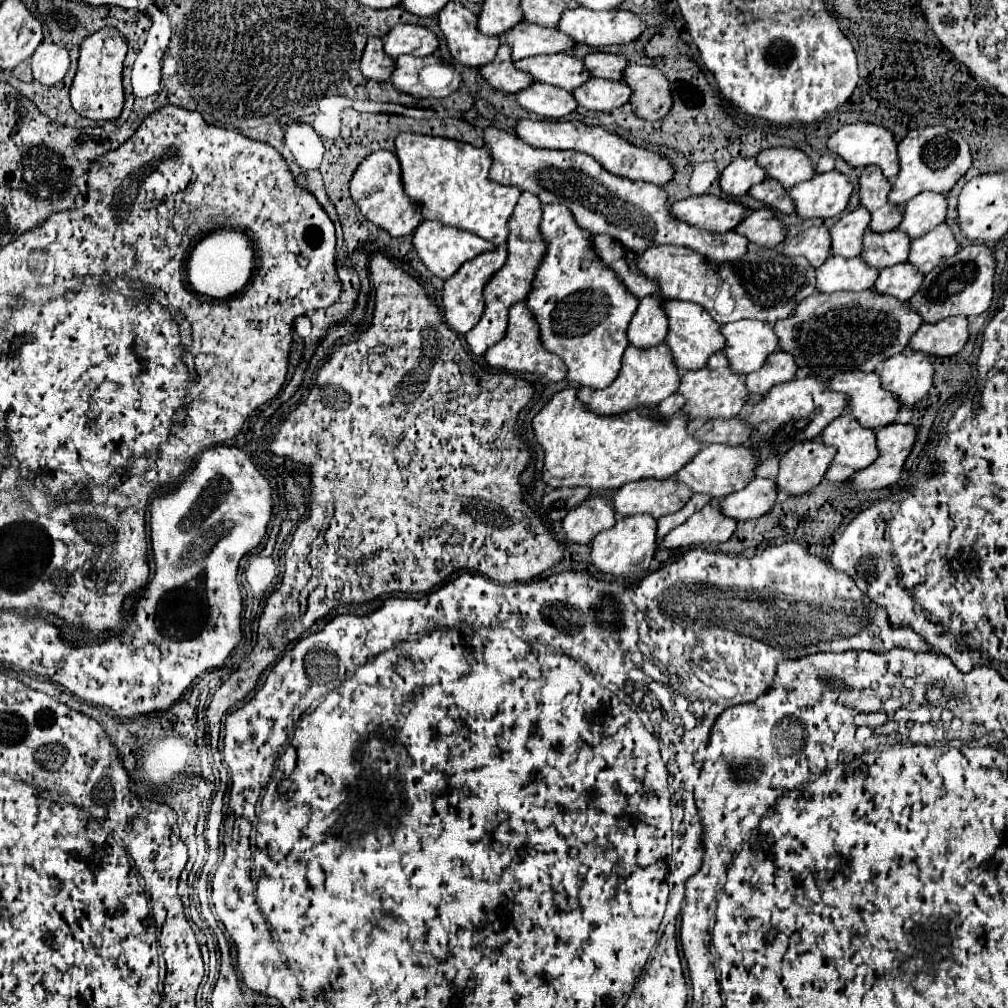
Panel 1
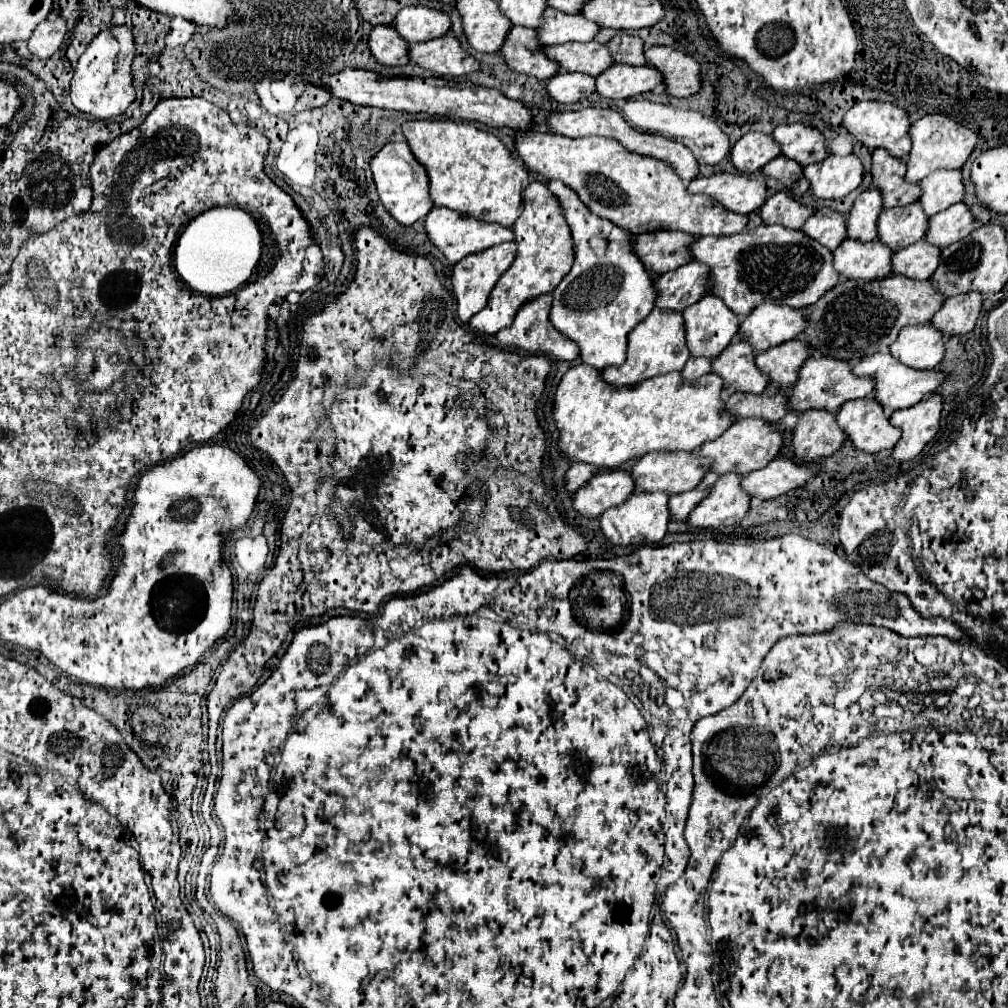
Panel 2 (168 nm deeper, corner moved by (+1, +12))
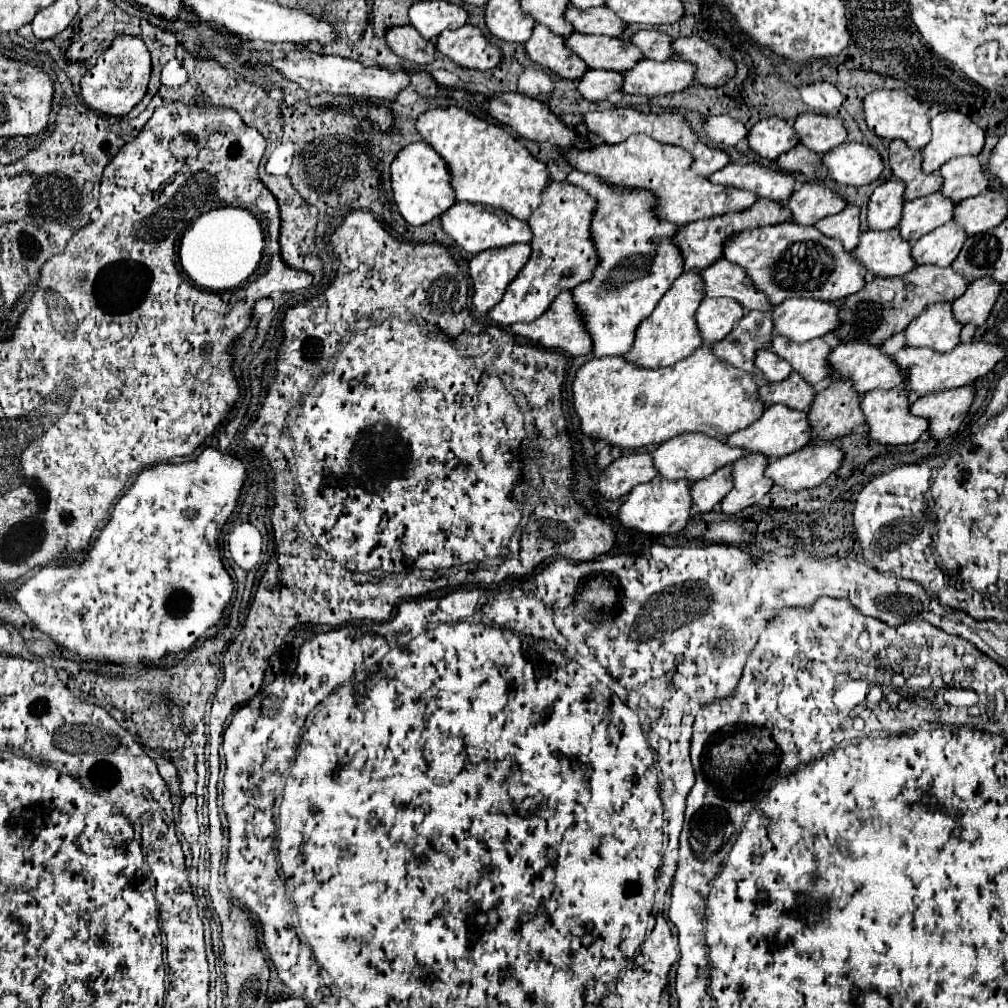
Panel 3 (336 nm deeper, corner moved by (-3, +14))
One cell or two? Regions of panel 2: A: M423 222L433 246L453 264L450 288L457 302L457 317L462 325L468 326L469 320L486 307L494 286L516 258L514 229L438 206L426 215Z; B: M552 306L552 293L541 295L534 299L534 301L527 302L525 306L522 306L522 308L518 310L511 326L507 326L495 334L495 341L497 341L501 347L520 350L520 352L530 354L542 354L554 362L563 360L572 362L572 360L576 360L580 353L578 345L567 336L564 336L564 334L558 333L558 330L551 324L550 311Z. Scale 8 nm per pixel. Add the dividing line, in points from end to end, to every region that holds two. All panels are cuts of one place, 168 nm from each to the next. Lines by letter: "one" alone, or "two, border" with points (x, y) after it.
A: two, border (514, 241), (497, 243), (480, 251), (470, 253), (453, 265)
B: one

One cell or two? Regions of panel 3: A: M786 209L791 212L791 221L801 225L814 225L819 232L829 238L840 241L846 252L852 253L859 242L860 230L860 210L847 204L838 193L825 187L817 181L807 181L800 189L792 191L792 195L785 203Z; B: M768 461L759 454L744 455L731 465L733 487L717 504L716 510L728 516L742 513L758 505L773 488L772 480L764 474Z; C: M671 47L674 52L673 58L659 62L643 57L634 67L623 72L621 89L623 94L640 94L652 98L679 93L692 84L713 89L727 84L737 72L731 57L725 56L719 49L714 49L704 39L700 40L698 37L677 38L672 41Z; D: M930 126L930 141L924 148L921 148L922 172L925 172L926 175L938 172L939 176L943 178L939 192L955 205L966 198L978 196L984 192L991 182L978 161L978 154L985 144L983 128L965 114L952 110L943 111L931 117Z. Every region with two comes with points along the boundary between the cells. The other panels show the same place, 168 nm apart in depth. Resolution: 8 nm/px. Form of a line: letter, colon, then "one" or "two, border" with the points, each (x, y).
A: two, border (847, 205), (835, 213), (821, 217), (813, 224)
B: one
C: two, border (673, 58), (683, 59), (694, 67), (692, 78), (694, 83)
D: two, border (977, 157), (975, 155), (964, 155), (948, 159), (938, 171)

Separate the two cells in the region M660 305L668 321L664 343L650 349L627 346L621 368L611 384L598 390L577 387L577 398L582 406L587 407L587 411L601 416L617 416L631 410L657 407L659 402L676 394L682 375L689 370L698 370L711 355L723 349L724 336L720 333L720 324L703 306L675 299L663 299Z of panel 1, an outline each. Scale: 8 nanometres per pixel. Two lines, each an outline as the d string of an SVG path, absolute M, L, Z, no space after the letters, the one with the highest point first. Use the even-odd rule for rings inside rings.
M663 299L660 305L668 321L664 343L671 351L672 361L679 375L684 375L689 370L698 370L711 355L723 349L724 336L720 333L720 324L703 309L703 306L675 299Z
M665 343L652 346L650 349L638 349L631 345L627 346L621 359L621 368L611 384L603 389L591 389L577 387L577 398L587 411L601 416L617 416L631 410L647 407L657 407L671 394L676 394L682 375L676 369L672 361L671 351Z

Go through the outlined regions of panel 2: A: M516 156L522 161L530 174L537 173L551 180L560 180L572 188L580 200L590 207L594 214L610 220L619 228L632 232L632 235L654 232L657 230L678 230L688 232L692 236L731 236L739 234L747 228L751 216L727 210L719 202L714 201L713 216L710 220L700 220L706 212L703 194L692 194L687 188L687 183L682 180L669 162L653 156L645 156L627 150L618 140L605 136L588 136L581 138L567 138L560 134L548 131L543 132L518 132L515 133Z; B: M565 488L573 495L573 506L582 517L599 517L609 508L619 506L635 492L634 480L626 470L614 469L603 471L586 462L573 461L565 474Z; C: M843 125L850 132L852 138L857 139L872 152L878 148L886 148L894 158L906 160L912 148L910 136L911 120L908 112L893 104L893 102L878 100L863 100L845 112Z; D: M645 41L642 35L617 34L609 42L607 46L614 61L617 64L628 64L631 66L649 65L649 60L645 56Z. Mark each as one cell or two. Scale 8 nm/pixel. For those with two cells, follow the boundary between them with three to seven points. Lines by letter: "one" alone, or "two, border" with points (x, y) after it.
A: one
B: two, border (600, 470), (586, 481), (572, 494)
C: one
D: one

